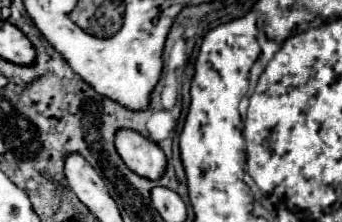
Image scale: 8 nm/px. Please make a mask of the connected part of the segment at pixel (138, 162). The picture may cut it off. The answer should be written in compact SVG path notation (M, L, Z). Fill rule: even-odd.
M121 129L115 137L115 147L125 165L145 179L159 179L167 169L167 157L157 143L145 139L137 131Z

